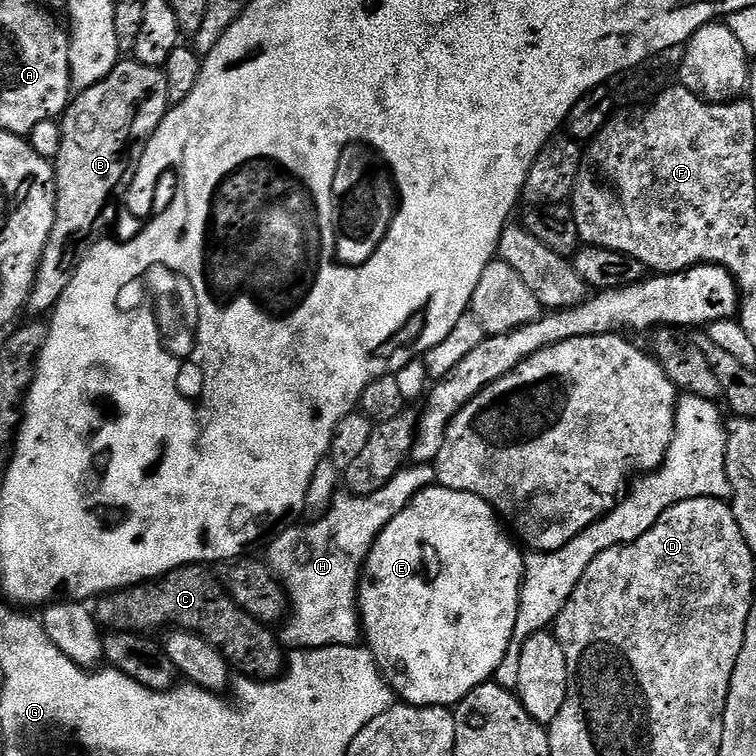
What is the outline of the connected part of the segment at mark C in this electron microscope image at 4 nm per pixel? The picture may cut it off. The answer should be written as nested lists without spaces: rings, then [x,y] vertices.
[[[185,564],[161,576],[159,580],[149,580],[147,584],[110,592],[95,601],[96,622],[108,630],[141,634],[152,634],[155,628],[179,626],[189,632],[200,633],[224,653],[229,665],[234,666],[237,673],[245,677],[271,680],[281,675],[286,664],[286,652],[277,633],[275,636],[272,633],[275,631],[269,625],[261,624],[246,610],[239,608],[228,591],[220,585],[219,579],[208,572],[211,571],[199,564]]]

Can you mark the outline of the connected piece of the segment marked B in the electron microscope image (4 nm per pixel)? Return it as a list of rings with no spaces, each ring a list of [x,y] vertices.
[[[135,58],[121,59],[102,82],[71,97],[60,120],[62,144],[54,161],[54,226],[50,238],[46,238],[28,295],[26,312],[32,315],[29,317],[44,318],[51,313],[92,245],[115,222],[116,200],[125,199],[136,177],[136,166],[169,107],[163,68],[142,66]]]

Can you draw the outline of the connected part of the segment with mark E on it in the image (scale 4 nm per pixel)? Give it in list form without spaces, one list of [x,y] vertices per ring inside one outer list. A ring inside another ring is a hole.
[[[433,486],[422,489],[408,503],[406,510],[402,510],[402,514],[398,514],[398,518],[391,520],[386,530],[382,530],[382,534],[378,534],[360,578],[358,589],[360,627],[363,643],[372,653],[377,666],[380,667],[380,673],[384,675],[393,693],[403,703],[413,704],[419,708],[422,706],[455,706],[462,698],[466,698],[466,694],[470,694],[470,690],[474,690],[479,684],[489,683],[495,677],[498,666],[506,658],[514,634],[514,622],[518,622],[520,585],[524,583],[525,553],[516,549],[517,541],[509,535],[506,528],[506,533],[504,533],[503,527],[505,528],[505,525],[496,509],[491,508],[482,498],[469,492]]]

